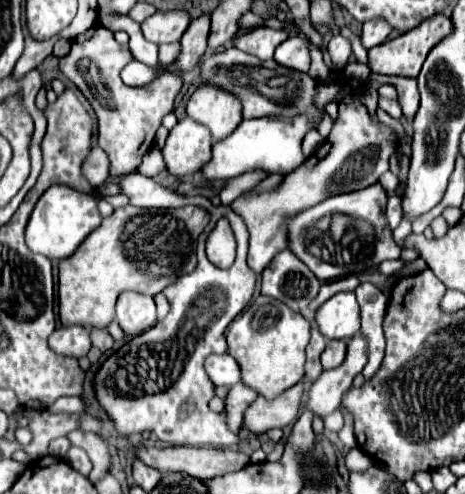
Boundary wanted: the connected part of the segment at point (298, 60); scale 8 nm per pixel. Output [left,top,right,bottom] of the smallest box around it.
[275,36,309,70]

